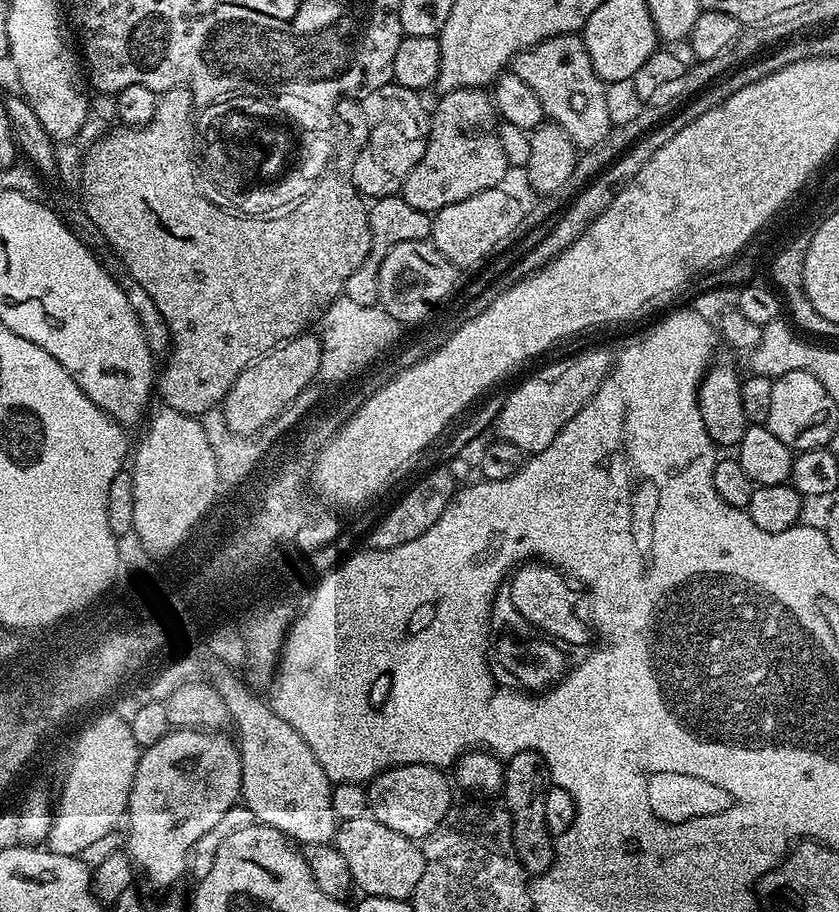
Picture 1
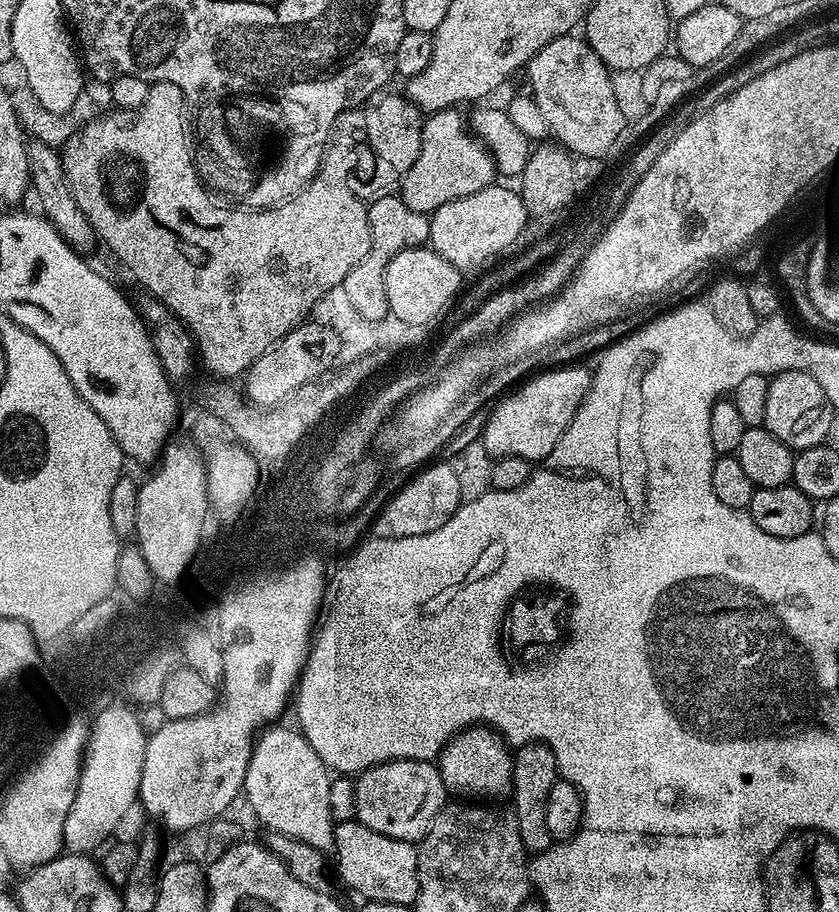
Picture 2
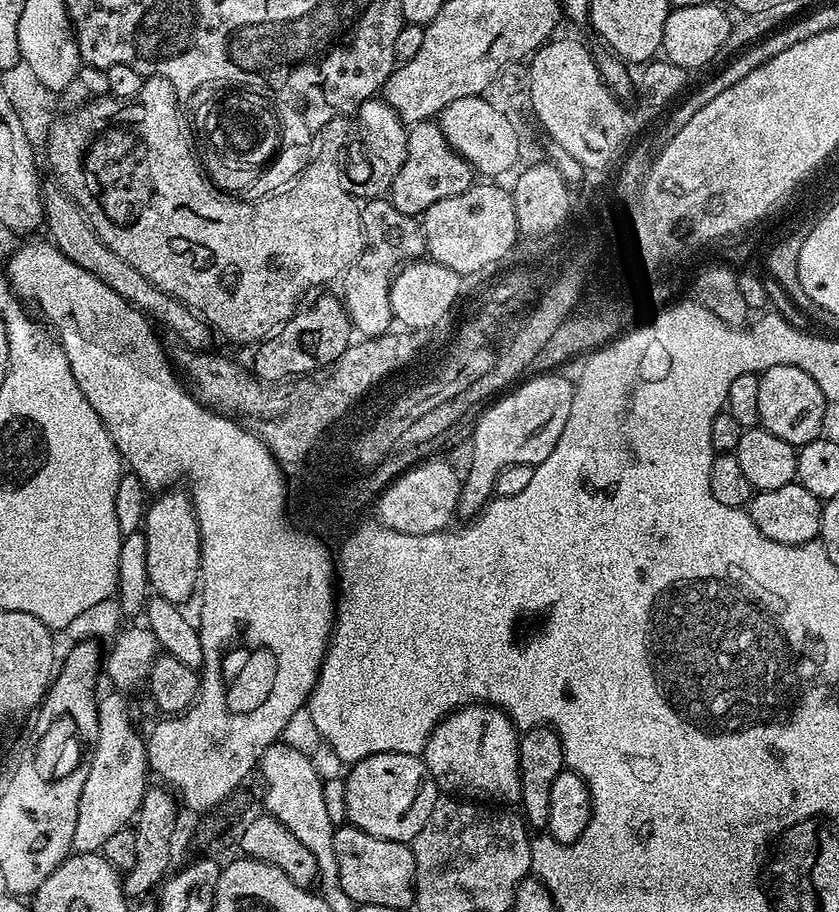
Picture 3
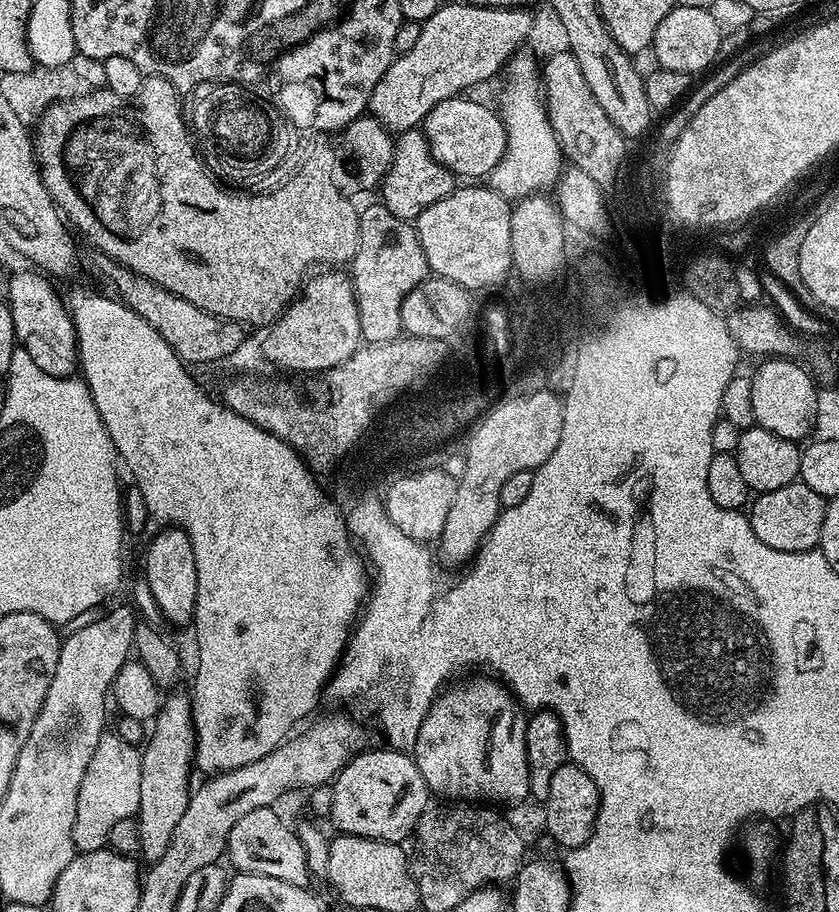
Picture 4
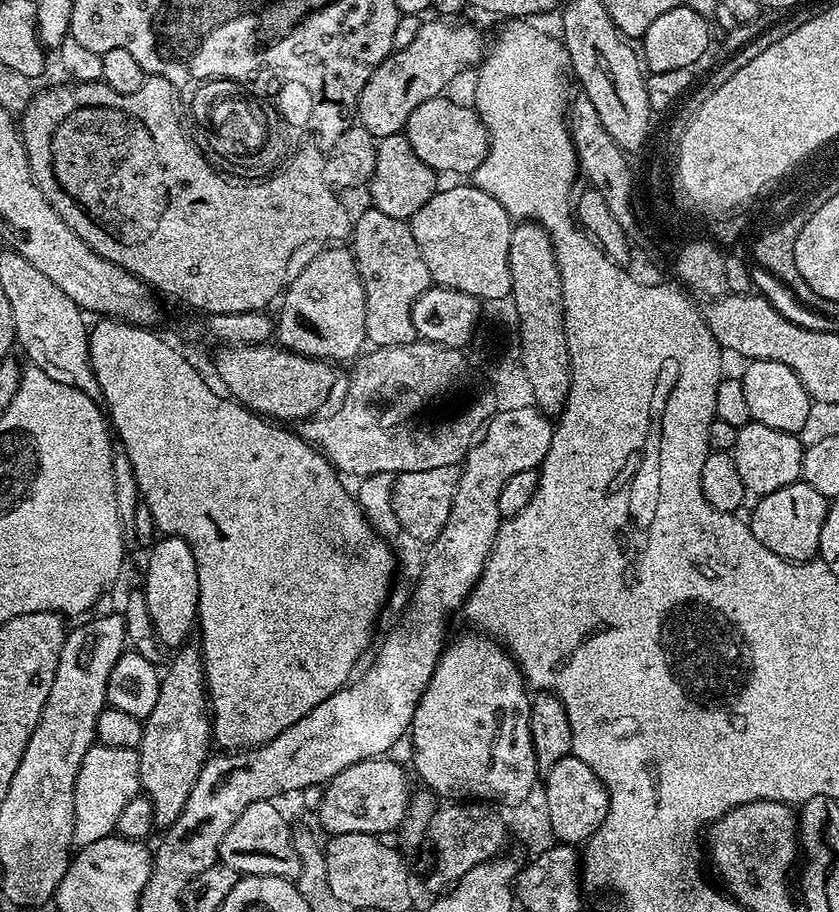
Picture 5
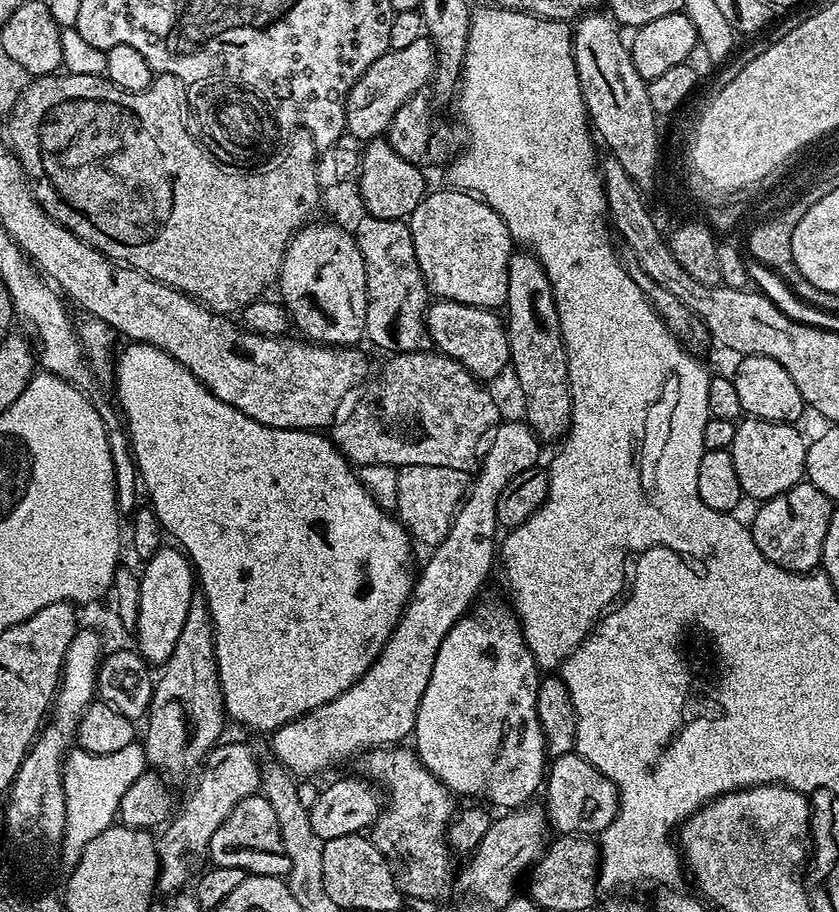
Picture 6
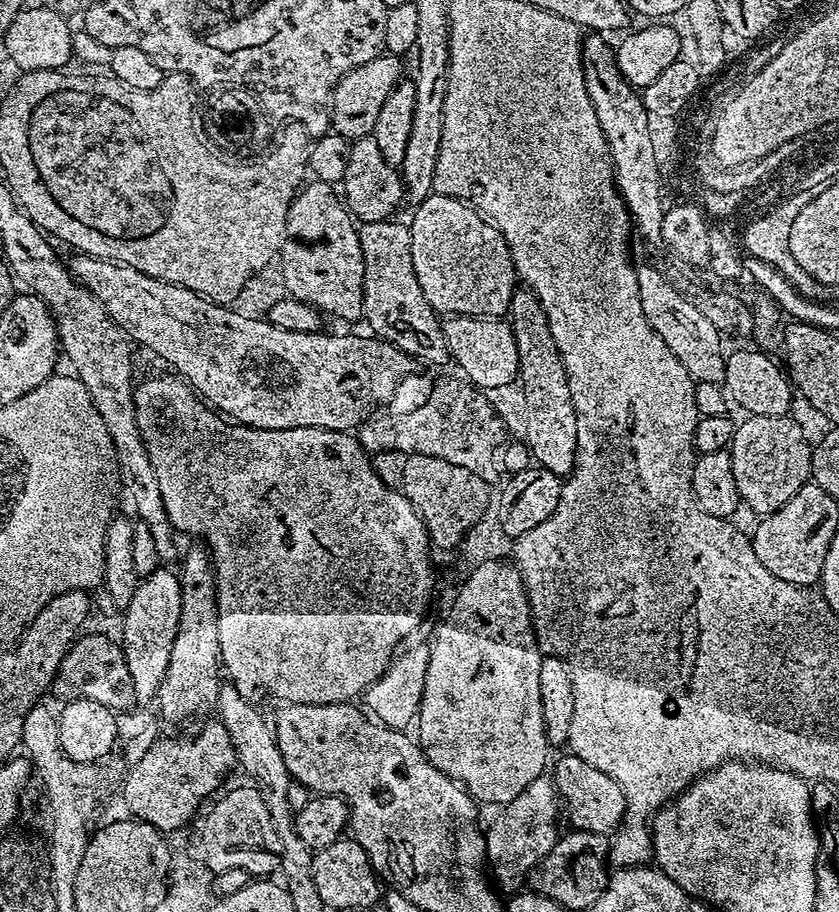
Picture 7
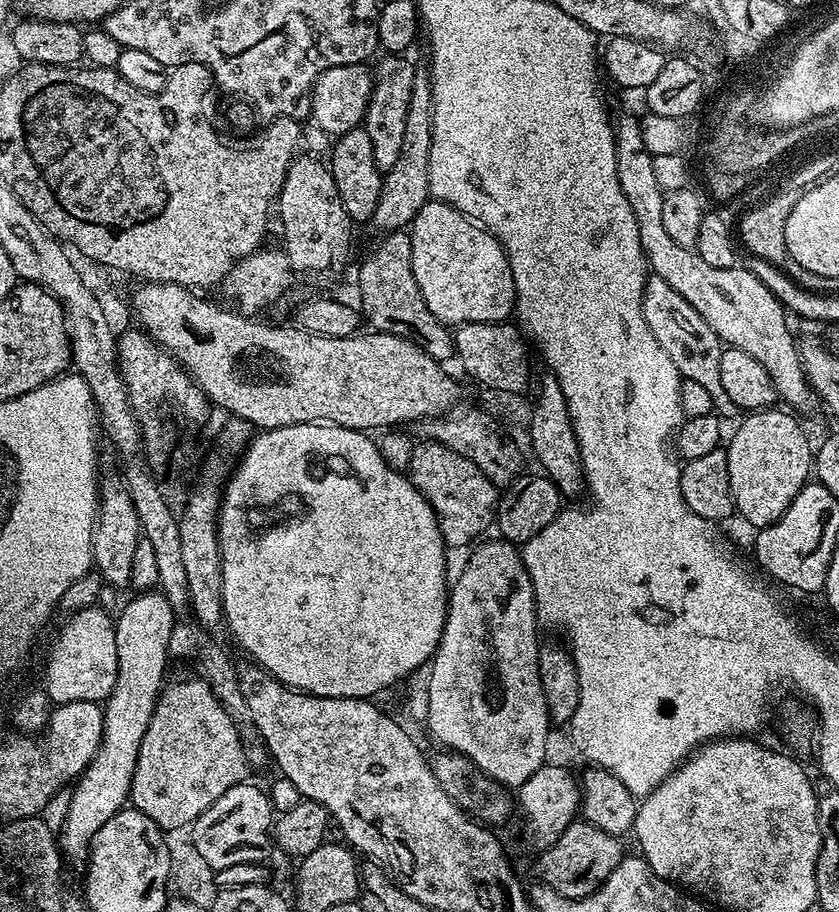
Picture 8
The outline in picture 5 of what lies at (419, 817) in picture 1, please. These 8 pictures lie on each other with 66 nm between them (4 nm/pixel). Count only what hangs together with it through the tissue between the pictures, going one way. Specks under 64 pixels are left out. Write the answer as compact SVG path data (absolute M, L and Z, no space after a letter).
M377 758L375 760L363 760L338 774L323 785L322 806L318 813L318 819L322 827L328 831L329 837L338 834L358 834L359 832L370 832L373 834L395 833L403 824L405 816L408 815L410 803L410 791L408 792L408 776L400 764L395 764L392 758Z

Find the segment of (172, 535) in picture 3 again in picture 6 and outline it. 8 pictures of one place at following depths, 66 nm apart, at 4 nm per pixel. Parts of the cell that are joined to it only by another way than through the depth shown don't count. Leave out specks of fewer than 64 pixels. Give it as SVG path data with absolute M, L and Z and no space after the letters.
M161 546L146 561L144 571L139 574L140 593L138 594L138 622L134 629L135 647L144 660L153 665L162 666L170 658L178 634L182 634L182 625L186 622L186 613L194 595L194 569L192 561L179 547Z

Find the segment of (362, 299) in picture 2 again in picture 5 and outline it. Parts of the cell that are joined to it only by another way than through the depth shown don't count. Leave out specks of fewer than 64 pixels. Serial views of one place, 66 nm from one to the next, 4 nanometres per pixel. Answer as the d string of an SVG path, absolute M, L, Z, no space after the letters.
M371 206L365 208L361 216L355 217L350 247L352 255L356 258L366 294L366 337L377 348L411 344L417 339L412 317L414 302L418 302L418 298L426 289L433 287L432 275L430 270L426 270L426 262L422 258L422 250L418 250L418 242L414 242L411 223L390 218L390 214L382 214L382 210Z

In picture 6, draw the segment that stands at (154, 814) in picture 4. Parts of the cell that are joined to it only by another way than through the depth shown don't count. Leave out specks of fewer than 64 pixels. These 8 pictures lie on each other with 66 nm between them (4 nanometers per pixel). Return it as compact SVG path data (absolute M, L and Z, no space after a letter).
M193 595L182 634L178 634L178 643L159 672L146 713L148 729L142 732L144 759L161 773L184 776L191 768L201 767L208 753L217 747L220 731L226 725L224 696L220 692L216 665L216 635L212 632L212 615L203 595Z

